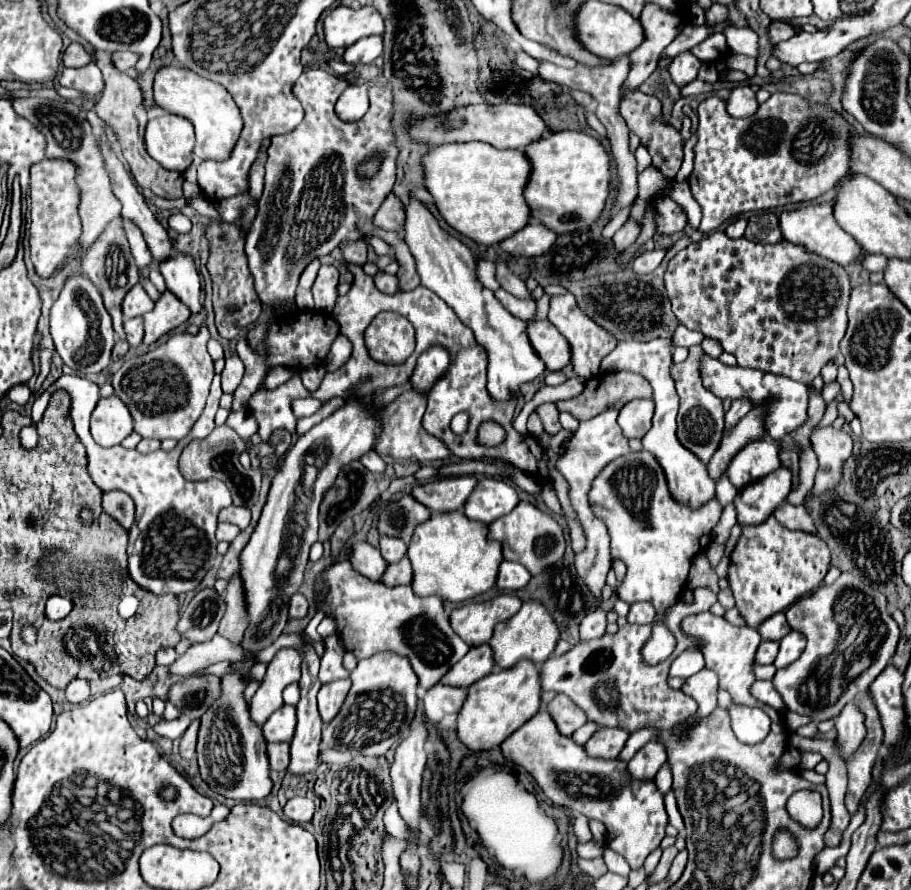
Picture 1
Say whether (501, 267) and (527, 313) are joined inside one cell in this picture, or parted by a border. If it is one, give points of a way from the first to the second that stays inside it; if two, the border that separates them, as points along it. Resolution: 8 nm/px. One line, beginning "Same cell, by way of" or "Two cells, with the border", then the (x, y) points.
Two cells, with the border (500, 287), (503, 290), (506, 290), (508, 293), (513, 294), (513, 296), (519, 298), (532, 299)

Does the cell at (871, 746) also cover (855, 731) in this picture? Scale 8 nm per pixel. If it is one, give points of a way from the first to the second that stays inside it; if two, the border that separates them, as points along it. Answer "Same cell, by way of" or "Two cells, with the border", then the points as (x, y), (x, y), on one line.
Two cells, with the border (846, 761), (854, 757), (855, 752), (859, 749), (861, 742), (863, 742), (866, 736), (863, 713), (859, 712), (859, 709), (852, 703)

